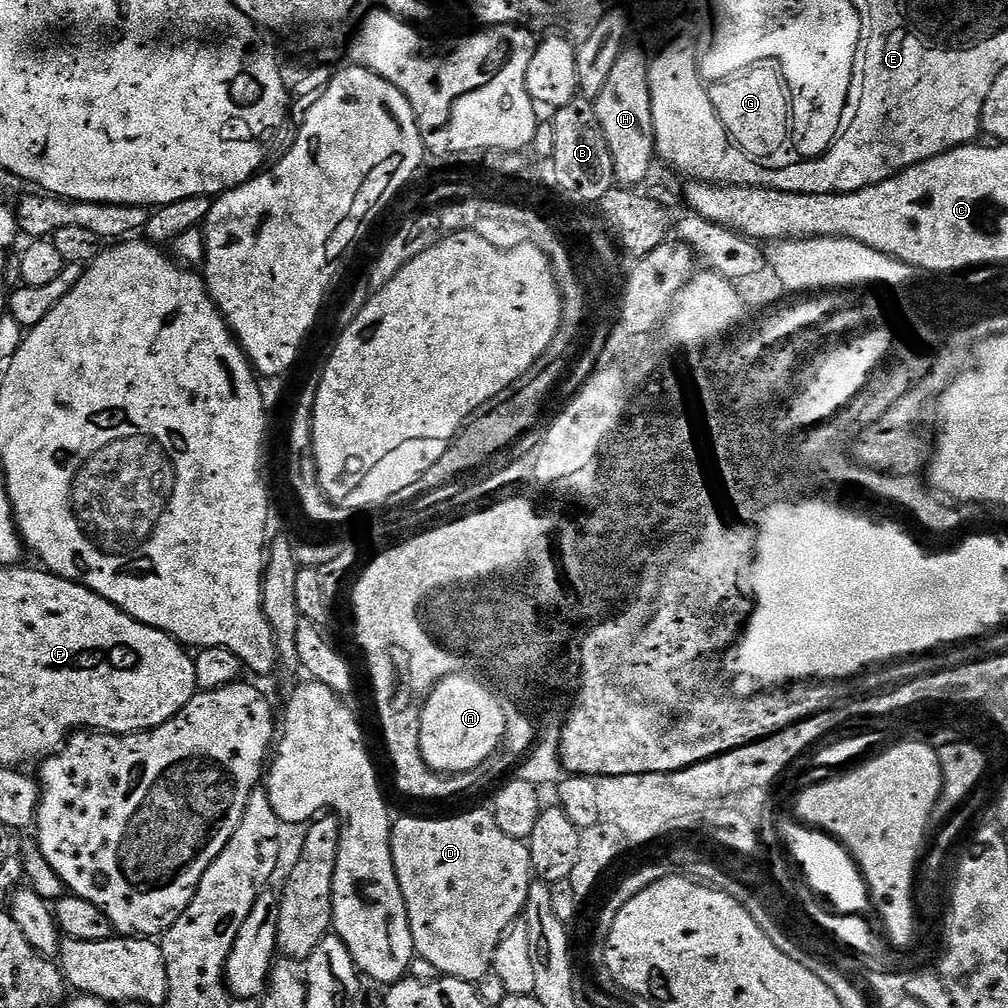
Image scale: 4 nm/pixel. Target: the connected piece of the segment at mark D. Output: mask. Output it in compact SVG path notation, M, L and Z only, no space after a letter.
M488 810L448 816L445 820L404 816L392 826L392 857L398 886L406 902L417 957L444 976L469 982L484 980L492 972L494 954L502 938L521 919L530 886L534 883L527 843L510 838L510 834L502 834L498 822Z

